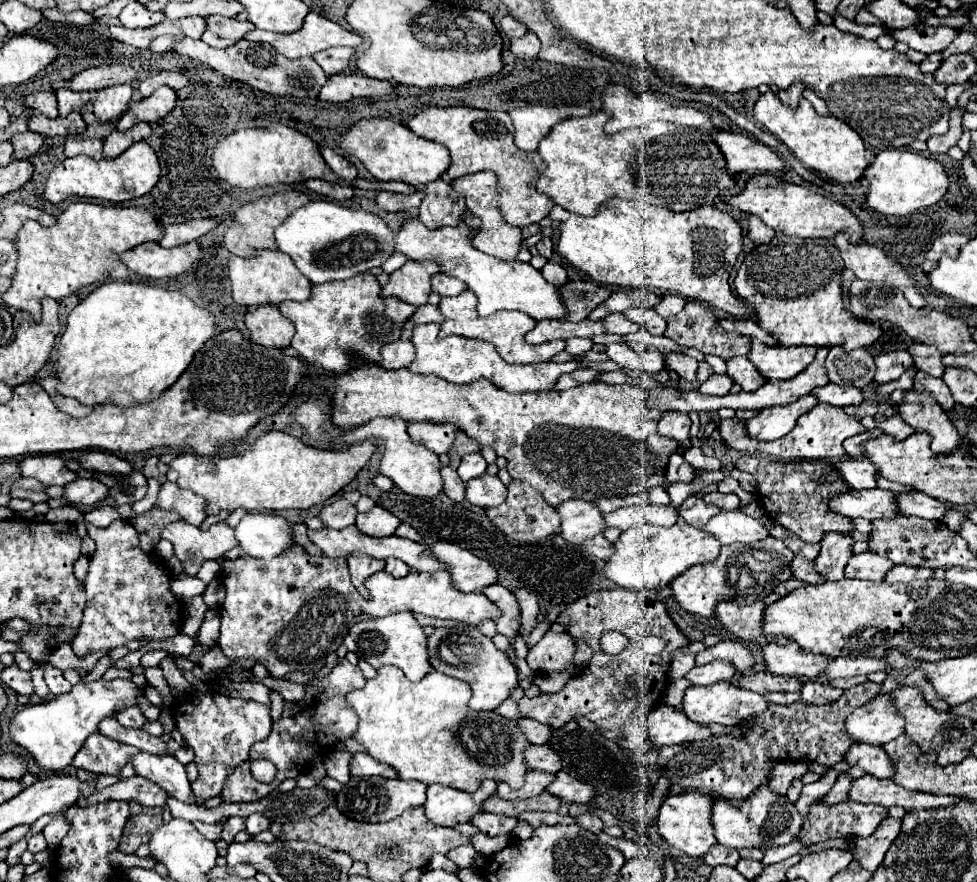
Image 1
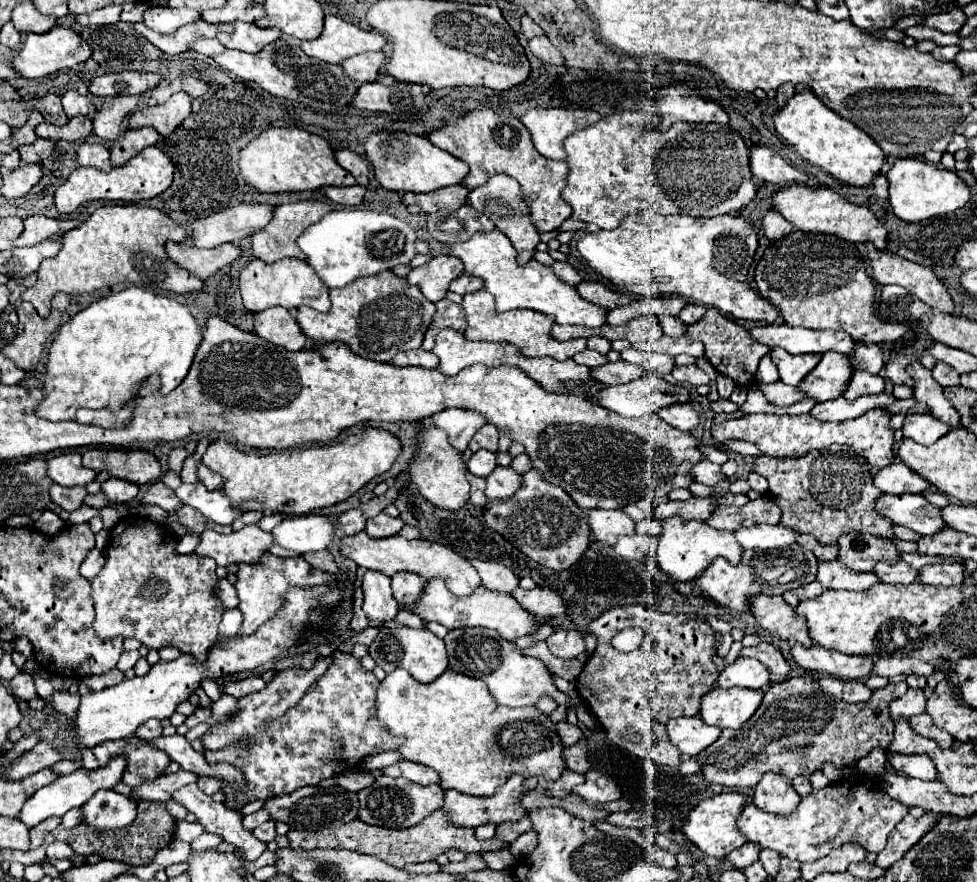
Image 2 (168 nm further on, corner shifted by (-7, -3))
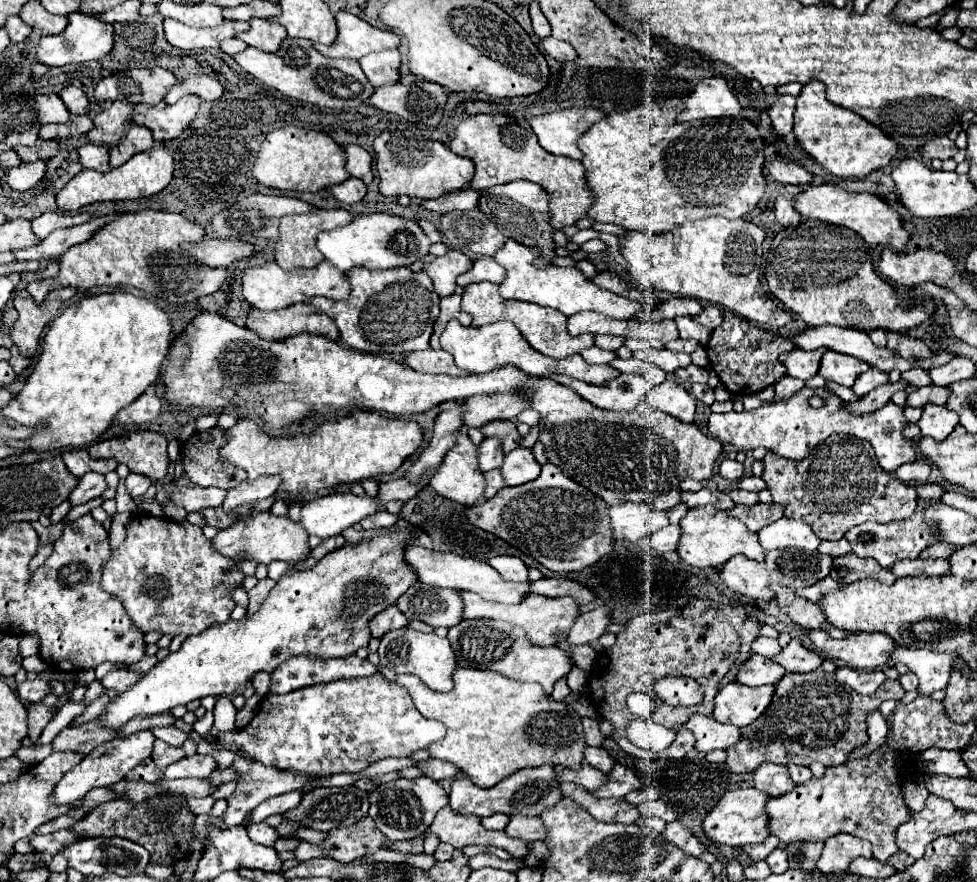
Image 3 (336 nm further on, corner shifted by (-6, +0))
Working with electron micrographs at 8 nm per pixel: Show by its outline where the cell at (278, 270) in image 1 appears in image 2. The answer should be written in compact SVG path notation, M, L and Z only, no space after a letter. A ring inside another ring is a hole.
M255 259L251 265L247 265L241 271L239 289L241 289L245 309L249 309L253 313L259 313L259 311L275 307L275 305L281 305L285 309L309 305L323 313L327 313L331 307L329 287L323 285L323 281L315 273L315 269L307 261L301 261L301 259L281 259L273 265L265 265L263 261Z

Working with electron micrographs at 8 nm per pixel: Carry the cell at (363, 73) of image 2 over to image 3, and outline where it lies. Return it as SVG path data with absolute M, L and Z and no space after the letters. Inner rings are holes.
M382 50L372 52L360 60L360 68L364 70L370 84L384 86L398 82L398 68L400 68L400 54L398 50Z

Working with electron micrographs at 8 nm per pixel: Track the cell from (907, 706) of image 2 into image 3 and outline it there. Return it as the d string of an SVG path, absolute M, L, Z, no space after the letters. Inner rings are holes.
M901 648L890 654L890 664L904 663L918 676L920 696L930 696L934 690L946 688L952 672L952 660L954 654L936 654L928 648Z

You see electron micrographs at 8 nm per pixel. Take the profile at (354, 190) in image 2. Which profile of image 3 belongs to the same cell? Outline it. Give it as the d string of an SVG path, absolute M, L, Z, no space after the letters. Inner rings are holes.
M348 178L346 182L342 184L336 184L330 188L330 194L340 200L340 202L346 202L346 204L354 204L354 202L360 202L366 194L366 184L358 178Z

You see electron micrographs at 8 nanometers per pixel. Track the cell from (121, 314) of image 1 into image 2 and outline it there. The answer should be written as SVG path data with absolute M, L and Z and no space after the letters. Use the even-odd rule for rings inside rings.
M127 287L111 297L91 303L87 309L79 311L75 317L71 317L67 323L59 327L49 347L45 381L41 387L43 399L39 401L35 413L37 417L49 421L75 419L75 409L79 407L109 409L117 413L125 403L129 403L137 395L141 383L153 373L161 375L161 393L171 393L171 389L175 389L185 379L199 343L201 327L197 325L197 321L185 305L169 297L153 295L151 291L139 287Z

